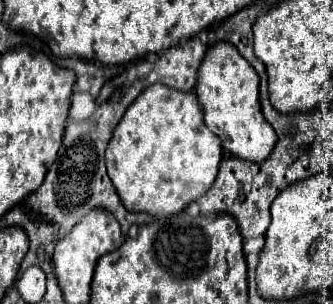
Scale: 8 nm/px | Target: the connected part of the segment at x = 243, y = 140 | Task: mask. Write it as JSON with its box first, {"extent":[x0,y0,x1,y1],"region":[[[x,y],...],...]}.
{"extent":[196,42,276,162],"region":[[[216,42],[208,48],[198,68],[196,96],[208,130],[220,138],[226,152],[250,162],[264,162],[270,156],[276,144],[276,134],[260,110],[258,74],[246,62],[246,58],[242,58],[238,50],[230,46],[230,42]]]}

